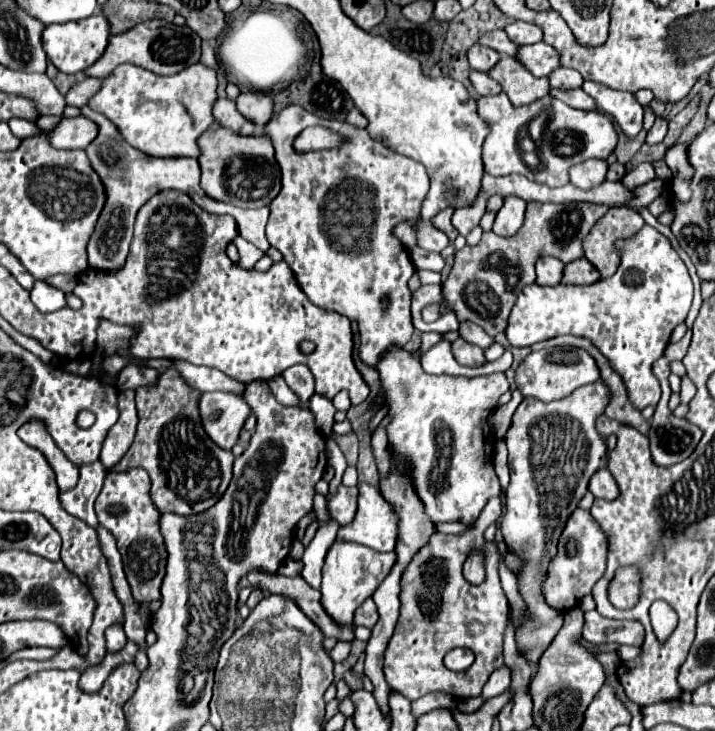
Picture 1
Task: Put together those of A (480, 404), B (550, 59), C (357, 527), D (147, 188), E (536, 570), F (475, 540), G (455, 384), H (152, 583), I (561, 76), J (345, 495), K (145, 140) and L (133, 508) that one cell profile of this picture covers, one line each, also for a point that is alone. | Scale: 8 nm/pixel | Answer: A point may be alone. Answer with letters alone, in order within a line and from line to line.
A G
B
C
D
E
F
H L
I
J
K

